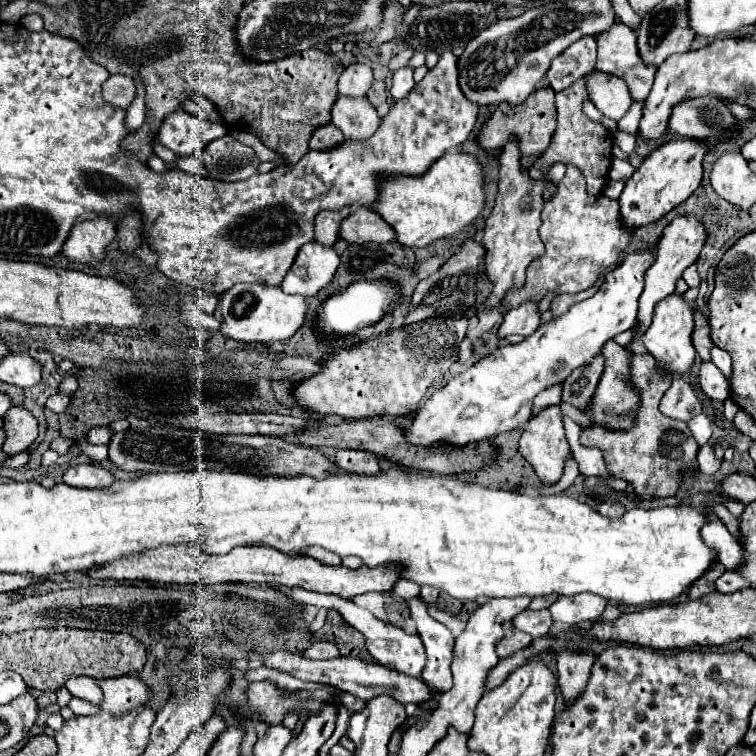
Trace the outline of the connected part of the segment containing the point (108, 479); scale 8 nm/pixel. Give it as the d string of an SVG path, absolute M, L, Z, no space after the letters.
M78 464L78 466L70 466L62 480L70 486L80 486L80 488L104 488L110 486L114 482L114 476L100 468L98 464Z

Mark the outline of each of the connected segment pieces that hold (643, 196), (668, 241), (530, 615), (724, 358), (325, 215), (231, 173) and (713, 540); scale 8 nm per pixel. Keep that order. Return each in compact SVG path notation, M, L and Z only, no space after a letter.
M734 134L712 136L706 140L680 138L658 146L626 182L626 188L620 196L620 214L624 224L630 228L650 224L662 218L664 214L668 214L678 204L682 204L702 182L702 172L704 172L702 162L706 154L712 148L716 148L720 142L730 142L730 140L734 140Z
M696 216L674 218L662 230L662 236L660 236L658 246L656 246L656 254L654 254L654 264L646 272L646 286L644 286L642 296L640 296L640 308L638 308L638 326L636 326L632 342L636 342L648 330L648 326L652 324L652 312L654 312L656 304L676 290L678 278L682 276L682 272L688 266L692 266L698 260L704 242L706 242L706 230L704 230L704 224Z
M524 610L520 612L514 620L512 620L514 628L530 634L532 638L538 638L538 636L546 636L550 626L552 626L552 618L550 618L550 612L548 610L538 610L538 612L532 612L532 610Z
M712 344L712 348L710 348L710 350L712 350L712 352L710 352L710 356L712 356L712 362L716 362L718 366L722 366L722 372L724 372L724 376L728 378L728 376L730 376L730 366L732 366L728 352L726 352L726 350L722 350L722 348L718 348L716 344Z
M344 208L340 212L320 212L316 216L316 242L322 246L334 246L340 238L340 224L352 212L352 208Z
M230 136L212 140L202 152L202 162L210 178L226 182L246 180L258 174L260 166L260 158L256 156L256 152Z
M706 512L704 518L706 522L700 530L702 540L710 548L714 548L718 560L726 566L726 570L736 570L742 562L742 546L738 544L738 540L730 534L726 524L714 512Z

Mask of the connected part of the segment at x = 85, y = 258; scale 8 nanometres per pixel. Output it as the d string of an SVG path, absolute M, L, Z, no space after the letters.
M96 218L72 226L70 236L62 246L62 254L78 264L98 264L106 258L106 246L116 238L112 220Z

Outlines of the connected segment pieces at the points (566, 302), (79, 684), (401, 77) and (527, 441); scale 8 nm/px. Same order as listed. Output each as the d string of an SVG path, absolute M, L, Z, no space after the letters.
M592 286L592 288L588 288L588 290L580 292L580 294L558 294L558 296L552 300L552 304L550 304L550 312L552 312L552 316L554 316L554 318L558 318L558 316L566 314L566 310L570 310L570 306L572 306L572 304L576 304L576 302L582 302L582 300L590 298L596 290L598 290L598 288L596 288L596 286Z
M72 676L72 680L66 682L66 688L70 690L72 696L78 696L82 700L88 700L90 704L100 704L102 702L102 692L96 686L96 680L92 680L92 678Z
M404 66L400 70L394 72L392 76L392 98L398 100L398 98L404 98L414 86L414 68L410 66Z
M550 406L544 408L542 412L538 412L536 416L530 418L530 422L524 428L524 434L520 438L520 446L518 446L520 454L534 466L538 478L544 484L556 484L562 478L562 470L564 470L564 458L570 452L568 440L566 440L566 430L564 430L564 420L562 420L562 410L560 406Z

